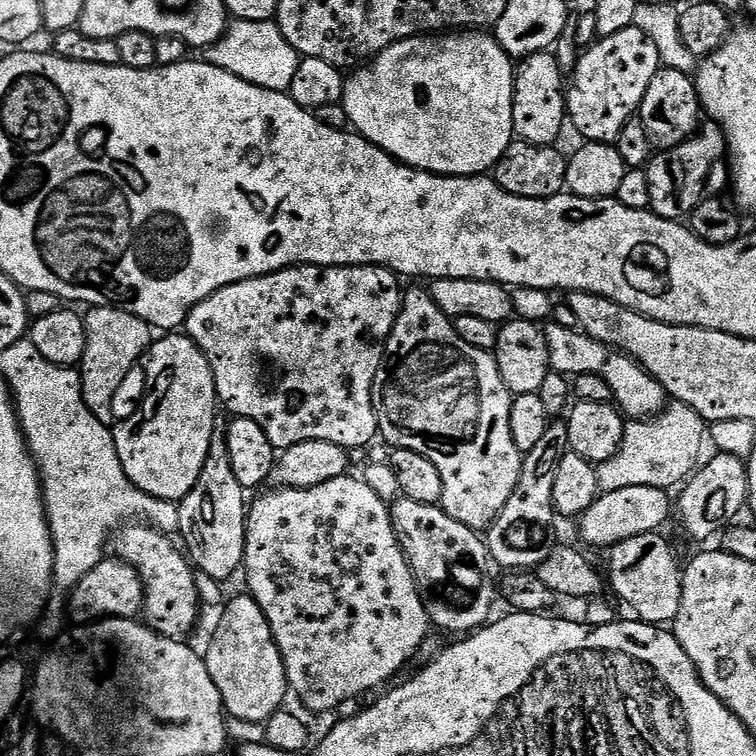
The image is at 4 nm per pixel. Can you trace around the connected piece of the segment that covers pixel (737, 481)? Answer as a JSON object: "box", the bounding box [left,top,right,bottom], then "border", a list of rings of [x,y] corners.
{"box":[678,452,748,540],"border":[[[726,452],[714,455],[709,464],[701,463],[683,485],[680,500],[678,496],[678,516],[684,528],[696,540],[708,540],[712,535],[723,533],[737,519],[740,511],[745,511],[748,502],[748,466],[739,456]]]}

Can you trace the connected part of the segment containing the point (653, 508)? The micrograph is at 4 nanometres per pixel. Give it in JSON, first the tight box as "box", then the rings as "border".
{"box":[579,486,674,550],"border":[[[628,486],[626,489],[605,492],[579,517],[580,536],[588,544],[603,550],[612,549],[618,542],[626,542],[626,538],[638,538],[638,534],[660,532],[667,522],[668,515],[673,515],[674,500],[662,488],[654,486]]]}

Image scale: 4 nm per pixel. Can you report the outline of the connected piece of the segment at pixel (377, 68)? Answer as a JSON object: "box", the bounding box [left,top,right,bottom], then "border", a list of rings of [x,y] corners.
{"box":[342,30,515,176],"border":[[[456,30],[451,34],[421,34],[391,44],[389,48],[382,50],[377,56],[373,56],[370,62],[357,67],[345,79],[342,103],[348,115],[349,125],[374,146],[378,146],[401,164],[406,164],[410,168],[420,168],[423,172],[435,172],[438,176],[478,176],[491,173],[495,169],[496,163],[502,158],[502,154],[506,154],[506,150],[514,142],[512,103],[514,102],[515,81],[513,57],[502,50],[495,35],[485,34],[480,30]]]}

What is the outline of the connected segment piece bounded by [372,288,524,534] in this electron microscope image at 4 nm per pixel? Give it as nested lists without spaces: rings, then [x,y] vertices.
[[[412,288],[408,292],[407,289],[402,296],[400,313],[394,322],[392,337],[384,345],[384,361],[380,364],[380,369],[374,378],[374,386],[372,387],[372,401],[376,407],[376,417],[380,423],[379,435],[381,437],[385,436],[392,443],[391,447],[393,449],[414,450],[418,454],[422,454],[422,458],[430,458],[430,462],[434,462],[434,466],[438,466],[438,474],[442,474],[440,504],[444,511],[479,534],[491,528],[492,523],[498,518],[498,514],[502,514],[502,506],[506,506],[510,494],[514,494],[514,486],[518,486],[518,474],[522,470],[524,458],[518,450],[518,446],[514,446],[514,434],[510,434],[510,410],[512,409],[513,399],[514,397],[508,391],[506,382],[502,382],[502,374],[496,365],[495,355],[492,352],[483,352],[474,346],[470,346],[470,342],[462,342],[462,338],[458,338],[458,330],[453,317],[446,315],[440,309],[438,302],[432,297],[431,291],[424,289],[423,292],[420,288]]]

